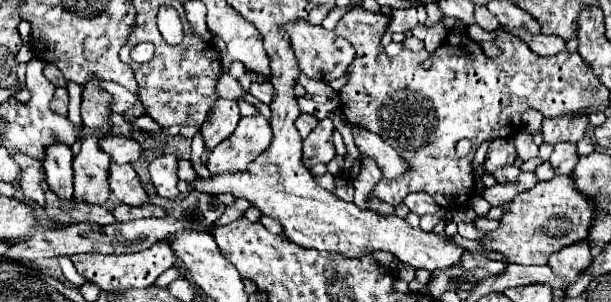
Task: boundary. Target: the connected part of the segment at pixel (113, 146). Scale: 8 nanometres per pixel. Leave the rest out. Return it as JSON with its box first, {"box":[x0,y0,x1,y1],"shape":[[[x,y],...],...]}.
{"box":[101,136,143,164],"shape":[[[109,136],[101,142],[101,150],[105,150],[119,164],[135,164],[143,158],[143,146],[135,138],[127,136]]]}

